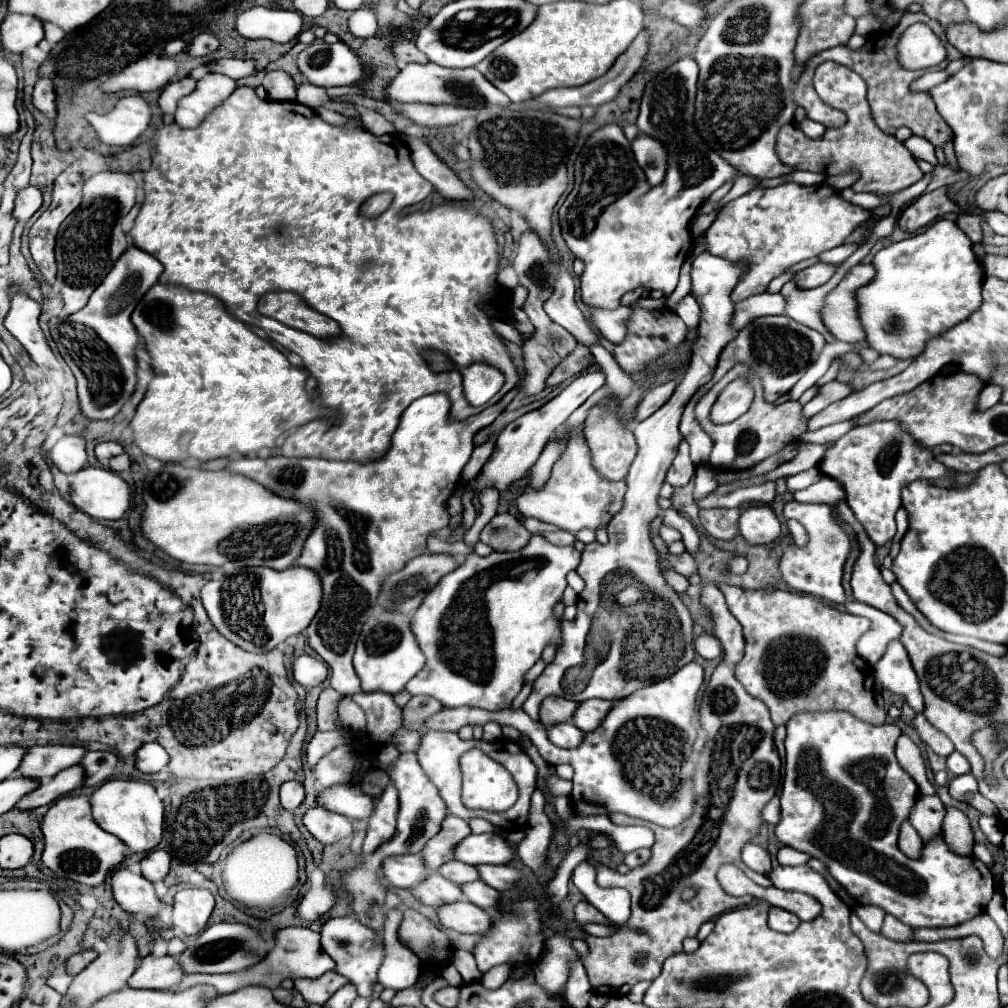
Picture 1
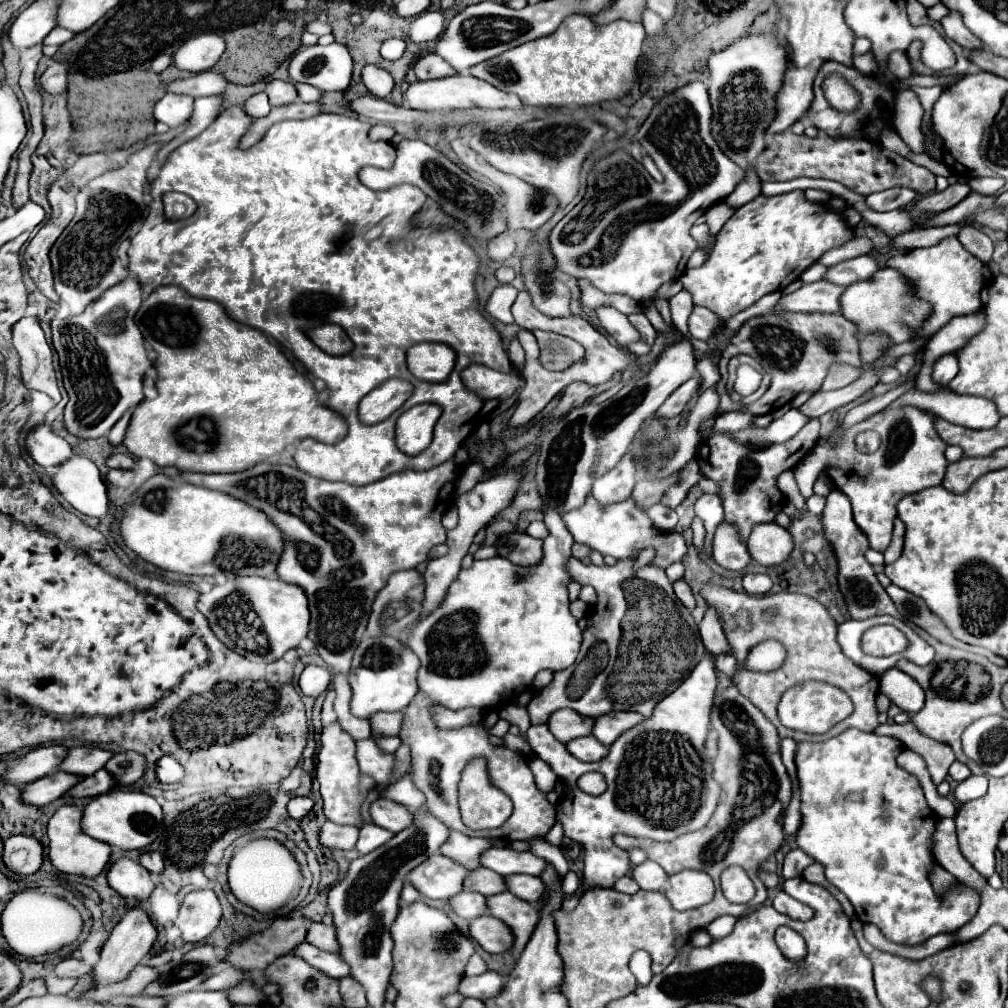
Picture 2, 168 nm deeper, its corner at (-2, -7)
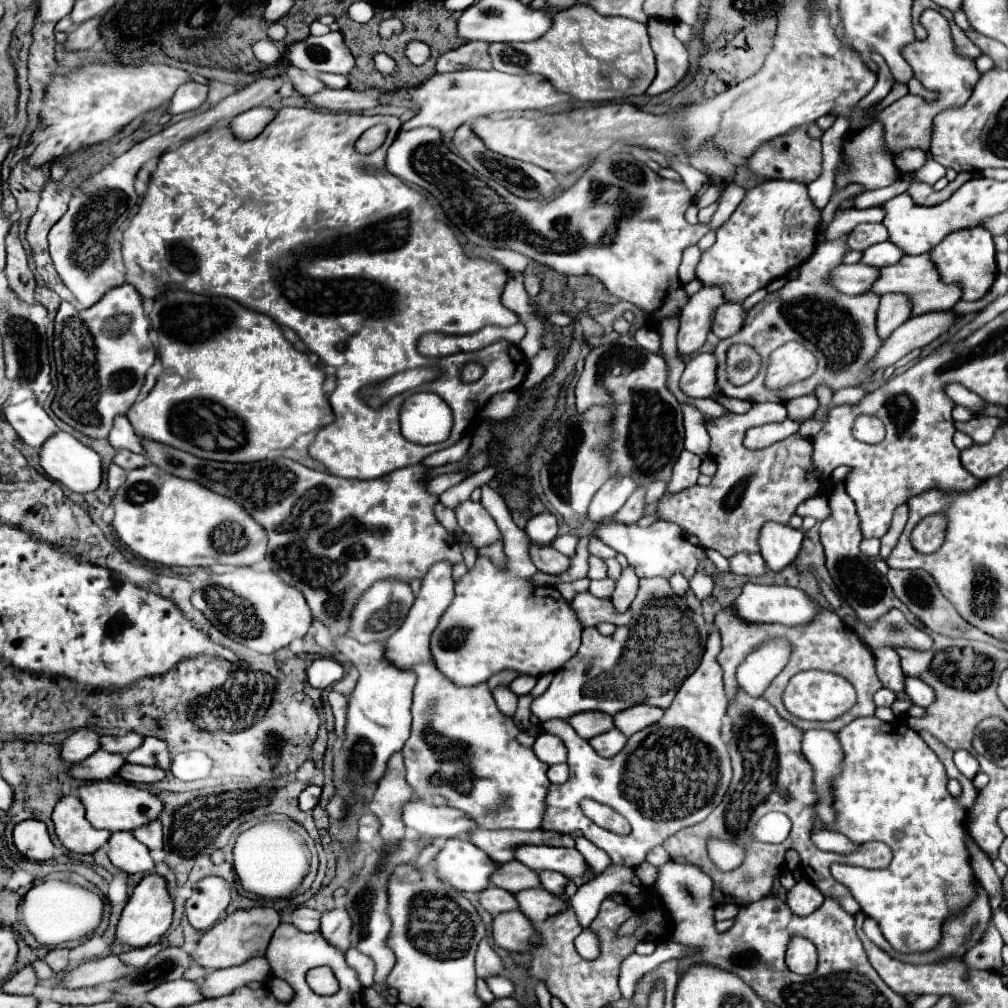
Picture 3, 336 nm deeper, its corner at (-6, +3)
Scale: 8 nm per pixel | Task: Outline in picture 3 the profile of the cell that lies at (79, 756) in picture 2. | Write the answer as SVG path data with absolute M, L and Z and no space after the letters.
M131 732L125 736L101 736L99 738L101 750L111 752L111 754L127 754L127 752L139 748L141 742L143 742L143 736L131 734Z

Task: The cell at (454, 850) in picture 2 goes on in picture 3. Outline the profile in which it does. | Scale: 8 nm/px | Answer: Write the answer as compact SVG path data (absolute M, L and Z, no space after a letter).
M475 828L467 834L467 840L477 848L485 850L485 854L493 862L509 862L513 858L517 844L545 844L545 846L575 846L575 840L569 834L549 832L549 830L535 830L535 832L521 832L521 830L481 830Z

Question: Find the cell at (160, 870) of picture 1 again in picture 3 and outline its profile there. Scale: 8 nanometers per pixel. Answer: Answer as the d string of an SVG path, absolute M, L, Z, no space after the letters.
M159 820L151 822L151 826L141 826L139 830L133 832L135 838L145 844L149 850L159 850L163 846L163 834L161 834L161 826L159 826Z

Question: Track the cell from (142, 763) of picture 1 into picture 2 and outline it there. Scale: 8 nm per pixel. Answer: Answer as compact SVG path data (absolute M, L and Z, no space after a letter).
M163 756L159 760L155 772L157 772L159 782L163 782L163 784L175 784L185 778L185 768L177 760L173 760L171 756Z

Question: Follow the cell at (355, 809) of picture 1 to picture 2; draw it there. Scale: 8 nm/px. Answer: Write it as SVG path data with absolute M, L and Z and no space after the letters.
M387 798L373 802L369 812L371 812L371 818L377 826L387 828L393 834L397 834L399 830L409 828L413 824L413 814L403 804L397 804L397 802L387 800Z

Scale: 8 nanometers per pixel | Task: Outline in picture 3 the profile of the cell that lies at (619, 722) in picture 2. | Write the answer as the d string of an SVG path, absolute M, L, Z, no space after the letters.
M633 706L629 710L623 710L619 714L613 716L615 728L619 728L619 732L631 736L635 734L639 728L643 726L651 726L653 722L659 722L659 718L663 716L661 708L653 708L653 706Z

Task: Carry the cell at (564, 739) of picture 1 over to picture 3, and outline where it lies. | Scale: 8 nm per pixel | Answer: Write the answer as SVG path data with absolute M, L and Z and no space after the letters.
M609 730L605 734L599 734L595 738L589 740L589 744L595 748L595 752L599 752L603 758L611 758L615 756L623 746L625 746L625 736L619 730Z

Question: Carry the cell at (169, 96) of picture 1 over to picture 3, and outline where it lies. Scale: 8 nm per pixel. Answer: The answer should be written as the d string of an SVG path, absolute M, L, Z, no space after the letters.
M187 82L187 84L179 86L171 98L167 112L169 114L183 114L183 112L199 108L207 98L207 90L209 88L205 84L197 84L197 82Z

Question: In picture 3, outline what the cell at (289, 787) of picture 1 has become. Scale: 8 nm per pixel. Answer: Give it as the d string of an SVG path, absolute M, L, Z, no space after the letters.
M307 786L307 788L299 794L299 808L301 808L303 812L309 812L311 808L317 806L319 796L321 796L321 788L319 788L319 786Z

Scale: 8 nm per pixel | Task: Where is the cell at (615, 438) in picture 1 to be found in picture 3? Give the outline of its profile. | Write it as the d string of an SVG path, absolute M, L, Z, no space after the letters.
M611 476L601 490L593 496L591 506L589 506L589 520L599 522L605 518L611 518L623 504L625 500L633 494L637 484L629 476Z

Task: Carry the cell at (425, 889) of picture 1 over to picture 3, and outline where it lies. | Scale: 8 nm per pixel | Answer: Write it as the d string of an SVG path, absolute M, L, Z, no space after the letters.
M489 886L479 892L479 904L493 916L499 912L517 910L517 902L515 902L513 894L503 888L495 888L495 886Z

